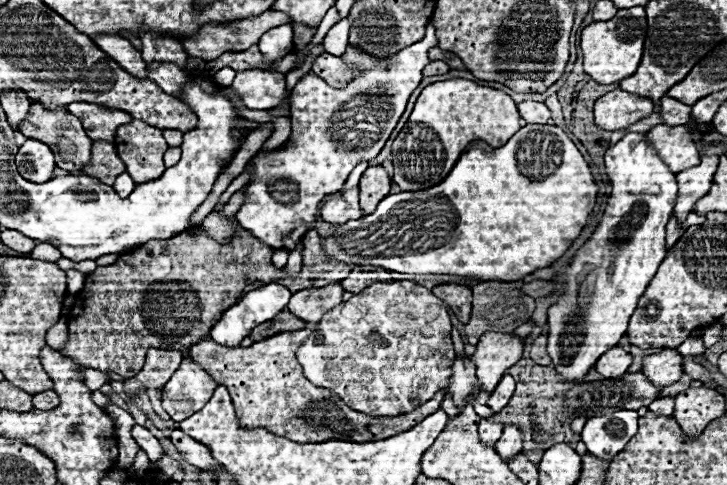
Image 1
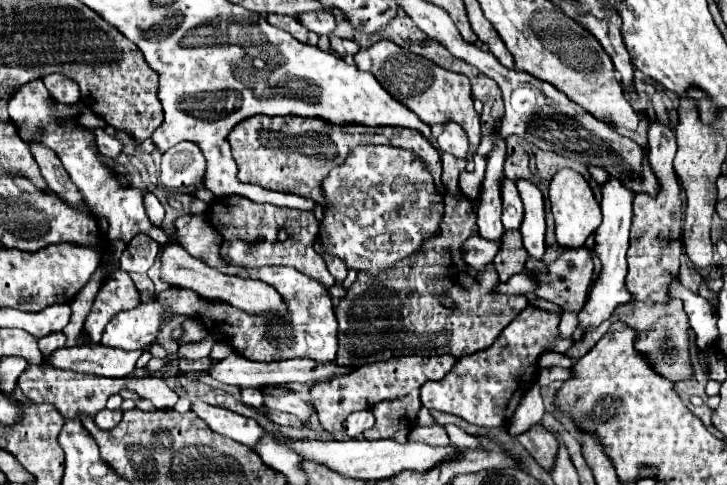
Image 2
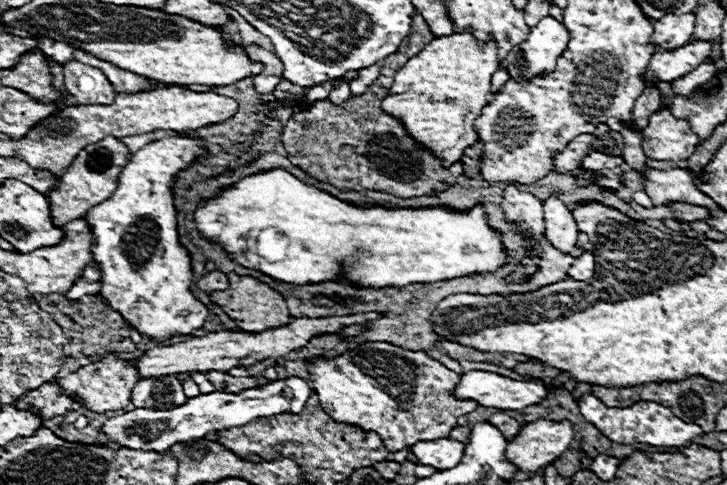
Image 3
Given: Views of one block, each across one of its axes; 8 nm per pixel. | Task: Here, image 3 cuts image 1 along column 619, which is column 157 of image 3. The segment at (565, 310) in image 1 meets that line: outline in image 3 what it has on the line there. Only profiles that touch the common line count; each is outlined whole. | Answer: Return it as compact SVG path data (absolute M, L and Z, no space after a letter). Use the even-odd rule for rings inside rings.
M182 136L144 146L120 170L114 194L84 214L94 238L90 252L100 270L98 296L148 340L196 334L208 320L208 308L190 294L192 266L186 248L178 242L172 198L174 174L202 152L194 140Z

